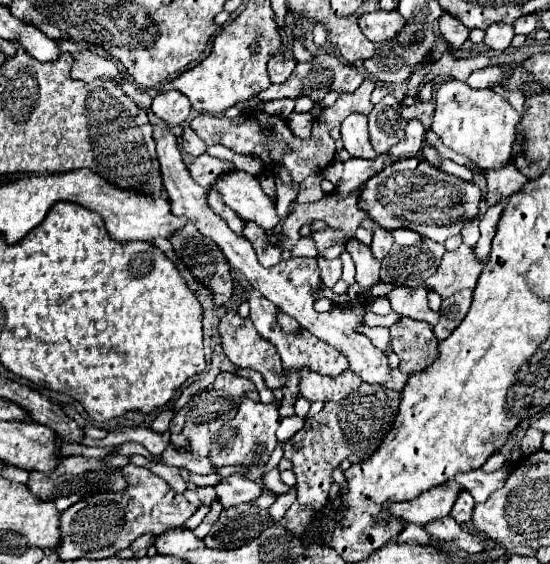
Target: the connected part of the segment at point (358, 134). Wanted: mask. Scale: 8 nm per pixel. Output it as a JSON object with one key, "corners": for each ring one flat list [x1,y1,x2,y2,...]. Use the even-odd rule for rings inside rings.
{"corners":[[353,113,341,123,341,139,345,143,345,149,351,157,357,159,373,159,379,157,375,149,371,147,369,141,369,131,367,131,367,117]]}

